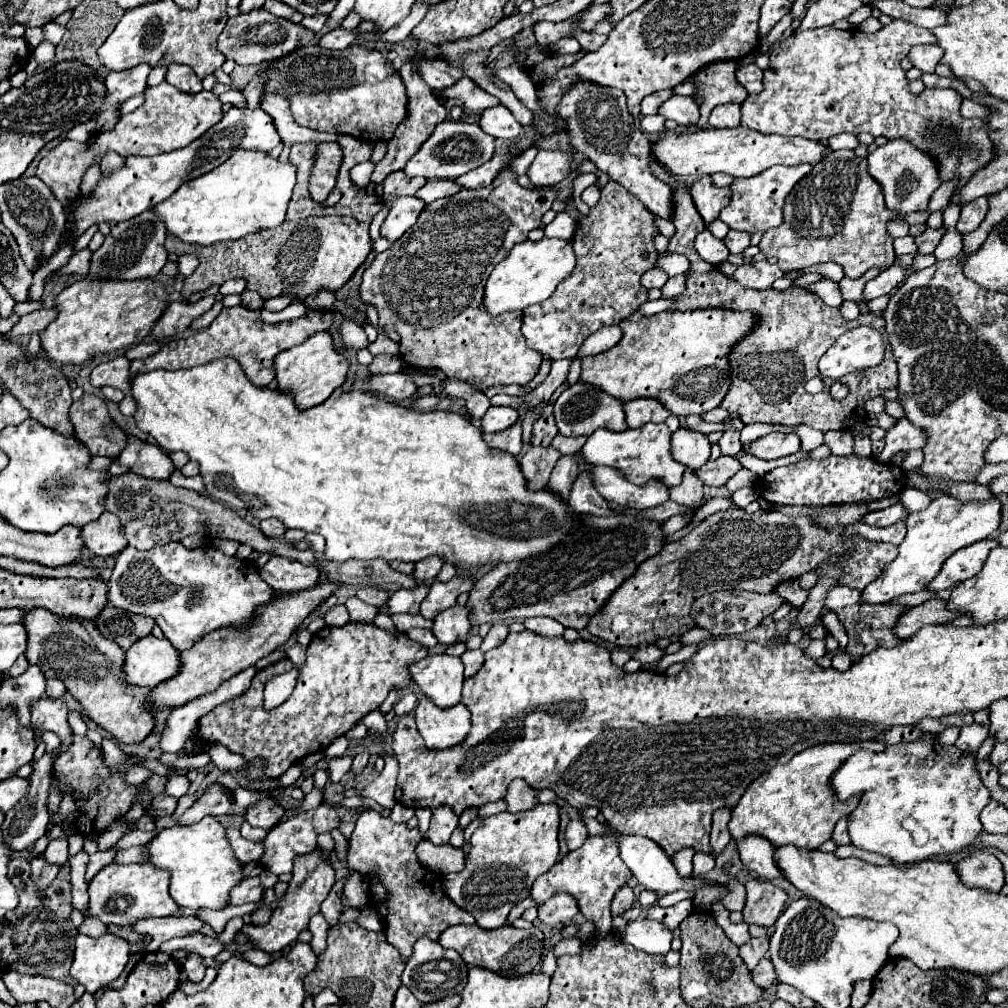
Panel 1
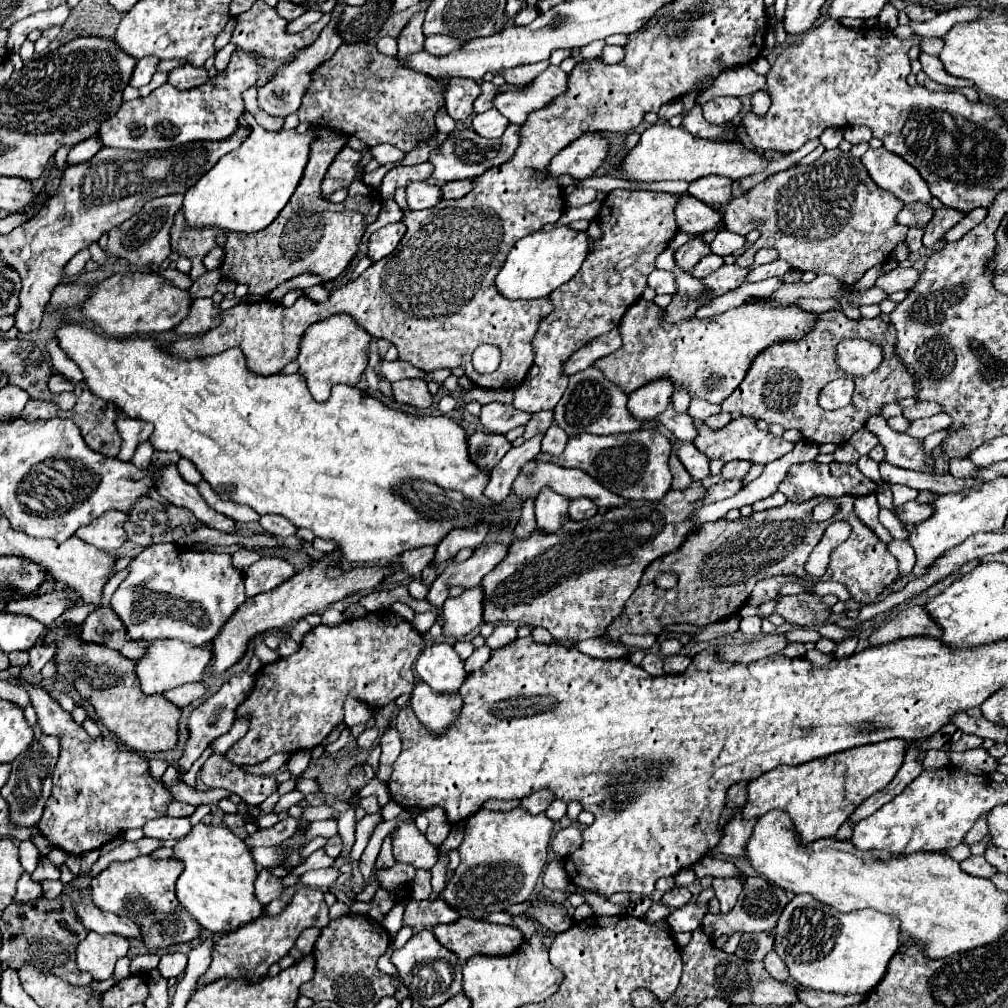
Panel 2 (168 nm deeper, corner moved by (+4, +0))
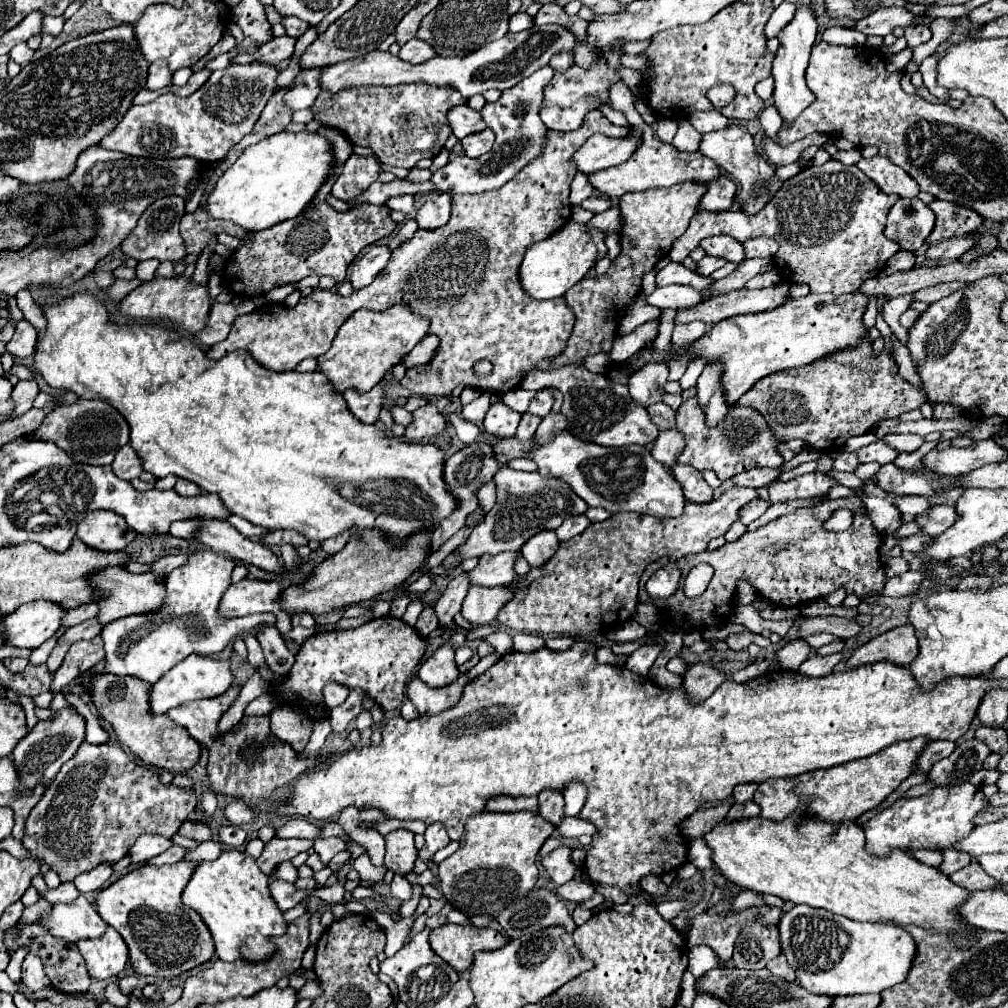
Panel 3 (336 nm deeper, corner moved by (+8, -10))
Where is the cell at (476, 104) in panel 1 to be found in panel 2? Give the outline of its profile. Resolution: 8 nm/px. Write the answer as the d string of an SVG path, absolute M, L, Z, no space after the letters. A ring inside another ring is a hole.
M550 65L538 79L534 79L534 83L526 91L498 93L492 103L504 113L506 119L510 119L510 123L522 125L530 111L548 105L550 99L564 93L566 81L568 75L560 67Z

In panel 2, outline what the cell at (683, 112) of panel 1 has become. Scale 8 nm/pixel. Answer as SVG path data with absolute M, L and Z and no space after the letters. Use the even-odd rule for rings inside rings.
M696 103L696 107L692 111L688 111L686 115L682 115L682 127L686 131L690 131L692 135L698 137L716 137L716 139L726 139L726 137L738 137L736 131L726 129L724 125L710 125L704 117L702 117L702 107Z

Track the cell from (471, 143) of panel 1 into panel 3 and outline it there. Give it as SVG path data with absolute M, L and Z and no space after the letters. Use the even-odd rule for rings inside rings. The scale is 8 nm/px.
M550 65L534 71L530 77L522 79L518 85L514 85L508 91L502 91L500 99L494 102L486 102L480 111L481 117L487 127L492 129L496 137L492 151L486 153L480 159L468 159L464 155L450 155L450 161L446 167L438 169L432 175L432 183L444 191L444 193L484 193L500 189L504 183L508 183L512 177L518 175L524 165L538 159L544 151L546 141L546 125L540 119L540 105L544 99L544 87L550 83L554 71Z

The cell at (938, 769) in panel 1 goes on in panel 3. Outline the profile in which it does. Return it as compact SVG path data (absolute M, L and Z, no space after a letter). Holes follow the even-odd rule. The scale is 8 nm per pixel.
M962 783L948 789L934 789L930 791L930 795L916 799L898 799L892 807L886 807L882 813L864 823L866 849L878 857L888 855L888 851L892 851L894 847L900 847L904 851L908 847L944 851L974 829L972 819L984 807L988 807L988 801L982 789L976 789L972 783Z

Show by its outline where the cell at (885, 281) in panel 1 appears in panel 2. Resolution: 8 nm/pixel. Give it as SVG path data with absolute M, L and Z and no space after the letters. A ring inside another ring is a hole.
M896 267L888 273L882 273L878 279L876 279L876 287L880 287L882 291L886 293L894 293L894 291L900 291L900 289L908 289L912 287L912 283L916 283L918 279L918 271L912 269L912 267Z

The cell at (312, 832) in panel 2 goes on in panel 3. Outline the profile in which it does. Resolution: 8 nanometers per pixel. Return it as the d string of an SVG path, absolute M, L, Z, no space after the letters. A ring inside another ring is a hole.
M286 861L284 865L280 865L280 869L274 873L274 877L276 879L284 879L288 883L294 883L298 879L298 869L290 861Z

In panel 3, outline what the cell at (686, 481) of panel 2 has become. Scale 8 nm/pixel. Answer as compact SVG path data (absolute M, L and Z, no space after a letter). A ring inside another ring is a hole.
M660 429L660 435L652 449L652 457L672 469L676 465L676 457L684 451L684 445L686 439L678 429Z

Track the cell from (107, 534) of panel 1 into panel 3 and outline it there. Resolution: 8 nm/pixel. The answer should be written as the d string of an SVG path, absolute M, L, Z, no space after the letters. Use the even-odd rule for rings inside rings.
M92 511L78 525L78 537L92 549L122 551L136 537L136 531L114 511Z

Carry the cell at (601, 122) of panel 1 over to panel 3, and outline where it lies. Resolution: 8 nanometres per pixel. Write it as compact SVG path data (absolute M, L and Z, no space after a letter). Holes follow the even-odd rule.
M714 235L700 243L700 247L706 251L706 255L712 257L724 257L730 263L742 263L744 261L744 247L740 241L728 237L728 235Z

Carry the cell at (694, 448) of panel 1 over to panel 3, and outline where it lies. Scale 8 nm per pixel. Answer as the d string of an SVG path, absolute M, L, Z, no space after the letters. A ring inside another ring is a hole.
M674 465L674 477L682 485L682 491L692 503L710 503L714 499L714 489L704 481L702 473L688 465Z

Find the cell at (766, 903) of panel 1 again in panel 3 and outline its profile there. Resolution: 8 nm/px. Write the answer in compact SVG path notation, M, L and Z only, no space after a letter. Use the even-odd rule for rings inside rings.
M768 905L752 907L746 911L738 911L738 913L724 913L724 915L702 913L692 919L692 929L688 933L688 941L692 939L692 943L708 945L710 949L714 949L720 963L726 965L732 959L734 941L736 941L740 929L744 925L748 925L748 921L752 921L752 917L756 917L756 913L764 913L764 917L768 917L768 921L778 921L782 917L782 909L768 907Z

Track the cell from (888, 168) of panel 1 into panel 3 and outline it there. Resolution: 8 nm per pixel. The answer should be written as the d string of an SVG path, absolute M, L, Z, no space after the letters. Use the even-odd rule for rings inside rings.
M872 157L872 159L860 159L858 169L868 175L884 193L896 193L900 197L916 197L918 185L916 181L898 165L894 165L888 157Z

